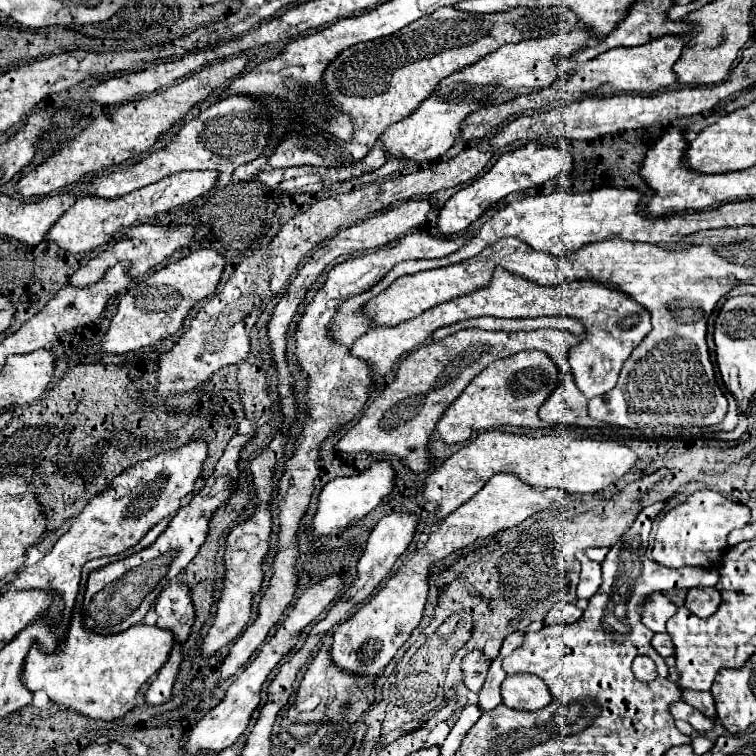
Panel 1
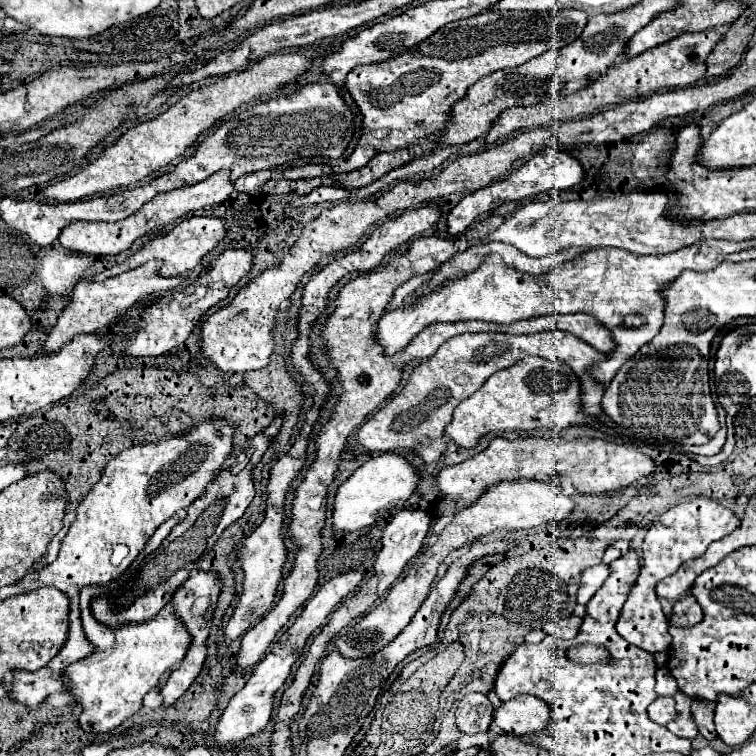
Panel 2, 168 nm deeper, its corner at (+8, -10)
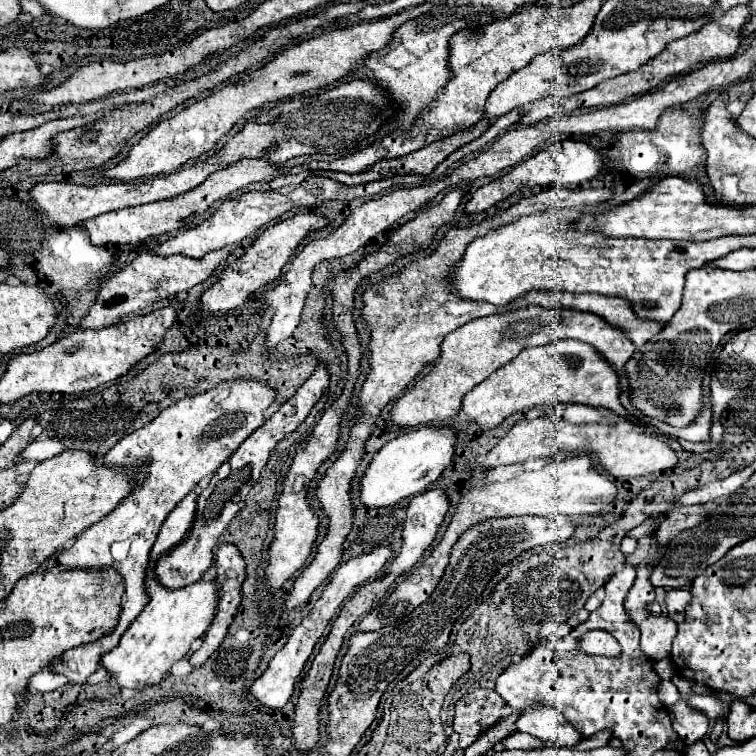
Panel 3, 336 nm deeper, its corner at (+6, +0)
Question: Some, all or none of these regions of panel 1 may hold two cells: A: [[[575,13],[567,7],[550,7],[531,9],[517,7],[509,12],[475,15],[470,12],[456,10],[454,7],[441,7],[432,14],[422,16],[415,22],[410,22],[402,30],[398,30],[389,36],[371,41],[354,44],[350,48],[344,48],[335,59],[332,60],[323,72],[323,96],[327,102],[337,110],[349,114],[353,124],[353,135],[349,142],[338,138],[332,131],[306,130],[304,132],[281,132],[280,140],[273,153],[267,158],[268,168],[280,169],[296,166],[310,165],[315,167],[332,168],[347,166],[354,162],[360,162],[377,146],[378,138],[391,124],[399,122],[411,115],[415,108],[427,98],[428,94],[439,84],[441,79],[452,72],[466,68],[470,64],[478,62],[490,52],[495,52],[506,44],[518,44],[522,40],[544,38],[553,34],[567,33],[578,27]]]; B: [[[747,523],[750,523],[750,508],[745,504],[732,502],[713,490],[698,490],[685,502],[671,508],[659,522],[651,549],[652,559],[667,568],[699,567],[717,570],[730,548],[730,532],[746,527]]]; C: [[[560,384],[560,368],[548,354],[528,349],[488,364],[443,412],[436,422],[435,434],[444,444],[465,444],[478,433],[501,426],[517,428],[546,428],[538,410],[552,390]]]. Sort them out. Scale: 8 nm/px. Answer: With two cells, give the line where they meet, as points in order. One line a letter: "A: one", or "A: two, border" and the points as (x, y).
A: one
B: one
C: one

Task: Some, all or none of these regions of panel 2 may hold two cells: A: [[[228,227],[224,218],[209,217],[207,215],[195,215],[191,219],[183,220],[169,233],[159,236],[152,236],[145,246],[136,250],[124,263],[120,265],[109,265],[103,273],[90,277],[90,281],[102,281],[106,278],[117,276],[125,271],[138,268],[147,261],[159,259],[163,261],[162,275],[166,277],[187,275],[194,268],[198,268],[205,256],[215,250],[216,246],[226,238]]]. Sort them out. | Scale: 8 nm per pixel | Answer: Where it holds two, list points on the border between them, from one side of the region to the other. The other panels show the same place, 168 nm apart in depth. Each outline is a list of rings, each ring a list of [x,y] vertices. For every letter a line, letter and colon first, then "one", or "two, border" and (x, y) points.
A: one

